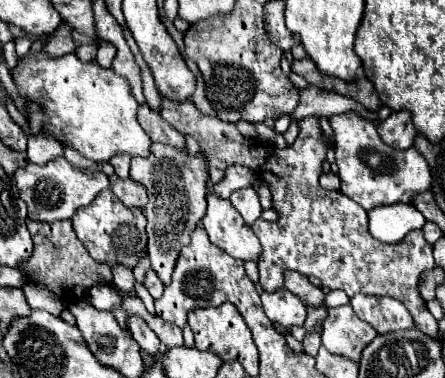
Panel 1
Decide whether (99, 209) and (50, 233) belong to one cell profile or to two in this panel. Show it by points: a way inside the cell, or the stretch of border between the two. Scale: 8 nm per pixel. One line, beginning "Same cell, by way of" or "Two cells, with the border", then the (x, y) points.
Two cells, with the border (71, 220), (76, 236), (86, 247), (90, 256), (96, 262), (107, 264), (111, 267)

